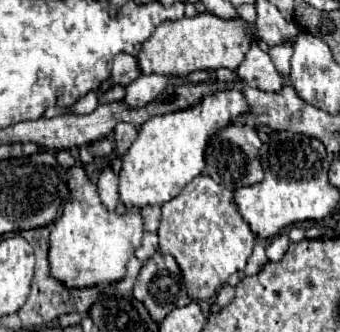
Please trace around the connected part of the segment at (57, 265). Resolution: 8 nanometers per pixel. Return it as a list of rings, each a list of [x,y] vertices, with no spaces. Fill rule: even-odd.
[[[83,167],[69,171],[69,199],[63,215],[53,223],[49,263],[51,273],[65,285],[89,287],[99,283],[113,283],[125,277],[125,265],[143,237],[143,217],[139,213],[127,213],[117,217],[109,213],[97,197],[95,183],[85,175]]]

